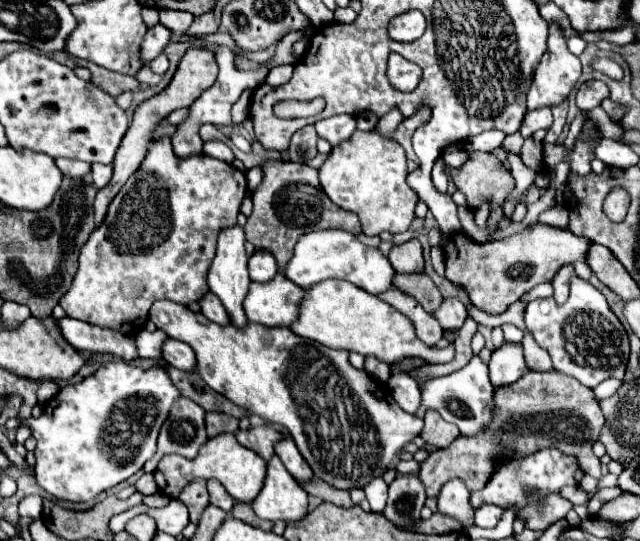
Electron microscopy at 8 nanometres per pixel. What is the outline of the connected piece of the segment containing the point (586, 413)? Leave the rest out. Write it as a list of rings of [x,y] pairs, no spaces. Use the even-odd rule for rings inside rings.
[[[528,370],[520,380],[516,380],[516,384],[494,388],[494,412],[492,412],[490,426],[486,430],[480,430],[480,434],[474,434],[474,436],[458,436],[448,448],[435,450],[420,464],[420,480],[424,482],[428,496],[438,496],[442,486],[452,478],[460,478],[466,484],[466,488],[472,492],[482,490],[492,478],[498,462],[508,460],[514,454],[530,456],[542,448],[558,448],[560,452],[574,456],[586,474],[600,478],[602,476],[600,460],[592,454],[592,446],[598,440],[602,426],[604,426],[604,416],[590,388],[582,386],[576,378],[562,374],[558,370],[548,370],[548,372]]]

